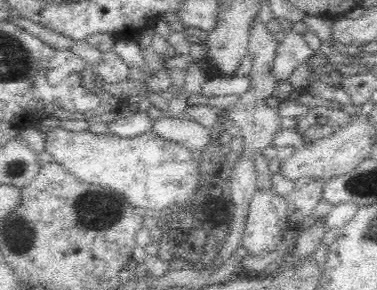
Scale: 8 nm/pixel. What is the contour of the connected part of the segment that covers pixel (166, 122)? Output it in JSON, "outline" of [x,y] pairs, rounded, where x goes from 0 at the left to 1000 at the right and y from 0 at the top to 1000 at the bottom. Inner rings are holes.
{"outline":[[[408,403],[395,417],[395,445],[419,472],[480,493],[525,531],[541,503],[565,490],[565,459],[541,445],[520,414],[469,403]]]}

